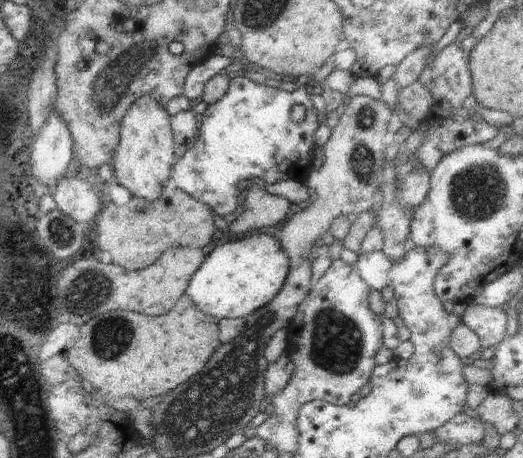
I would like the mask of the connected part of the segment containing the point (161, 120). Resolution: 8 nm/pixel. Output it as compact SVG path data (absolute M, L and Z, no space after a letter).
M150 94L141 95L122 118L118 142L111 160L114 178L132 197L154 201L169 184L175 165L176 143L173 140L171 115Z

